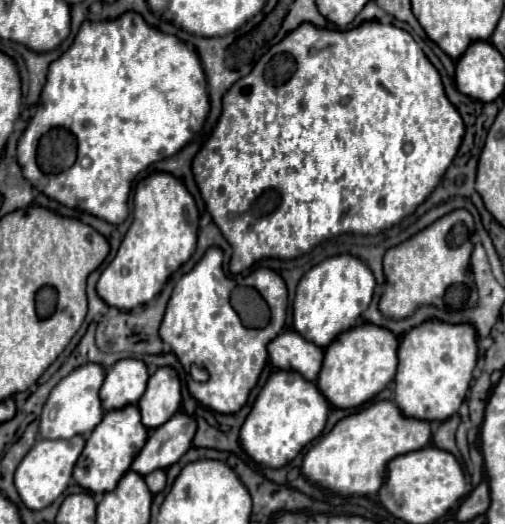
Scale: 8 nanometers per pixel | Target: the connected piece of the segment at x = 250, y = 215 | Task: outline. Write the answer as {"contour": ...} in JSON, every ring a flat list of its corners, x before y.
{"contour":[[377,21,361,23,359,27,349,31,327,31,327,29,313,27,311,23,303,23,301,27,297,27,297,31,291,31,281,43,273,45,255,63,253,71,247,77,233,83,233,87,225,93,221,119,213,129,213,135,209,137,205,147,201,147,201,151,193,159,193,175,209,215,213,217,215,225,221,229,223,237,229,241,233,249,229,271,241,273,261,259,287,261,287,259,301,257,321,241,331,239,335,235,343,235,343,233,377,235,385,229,395,227,403,217,411,215,439,185,443,173,447,171,453,157,457,155,463,133,465,133,463,119,457,113,457,109,449,103,437,69,423,55,421,47,407,31]]}

